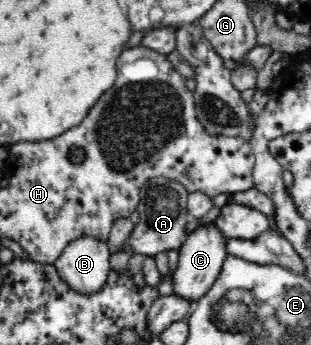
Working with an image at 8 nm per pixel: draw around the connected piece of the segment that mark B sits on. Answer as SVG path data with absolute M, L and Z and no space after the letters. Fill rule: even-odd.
M78 238L54 263L58 277L84 297L99 293L106 284L110 269L110 248L106 241Z

